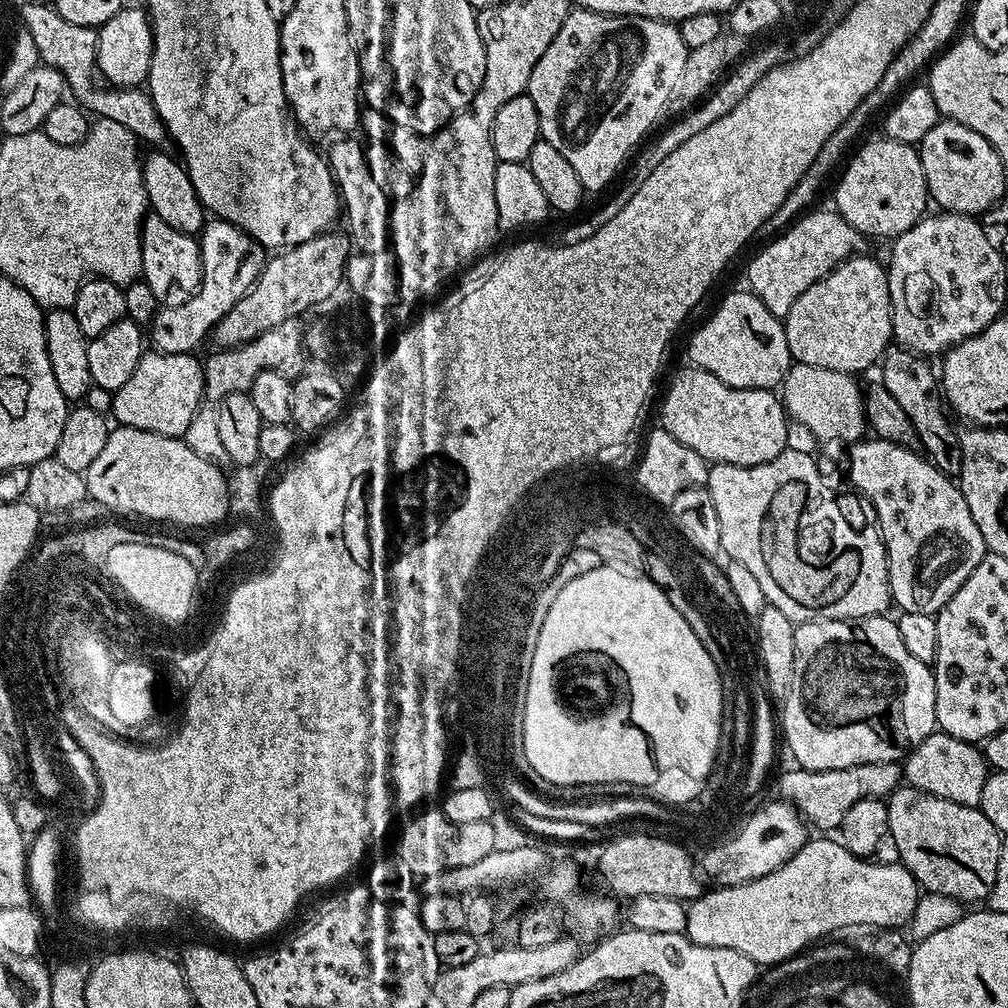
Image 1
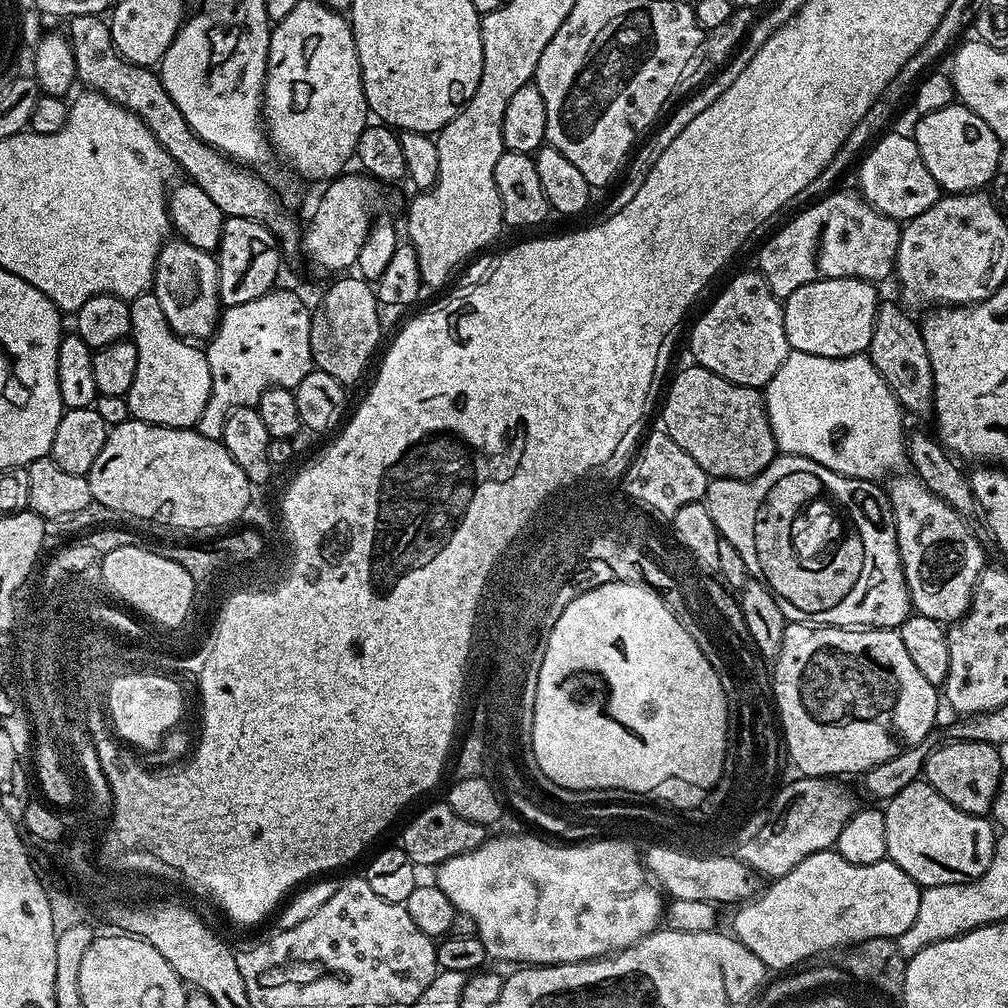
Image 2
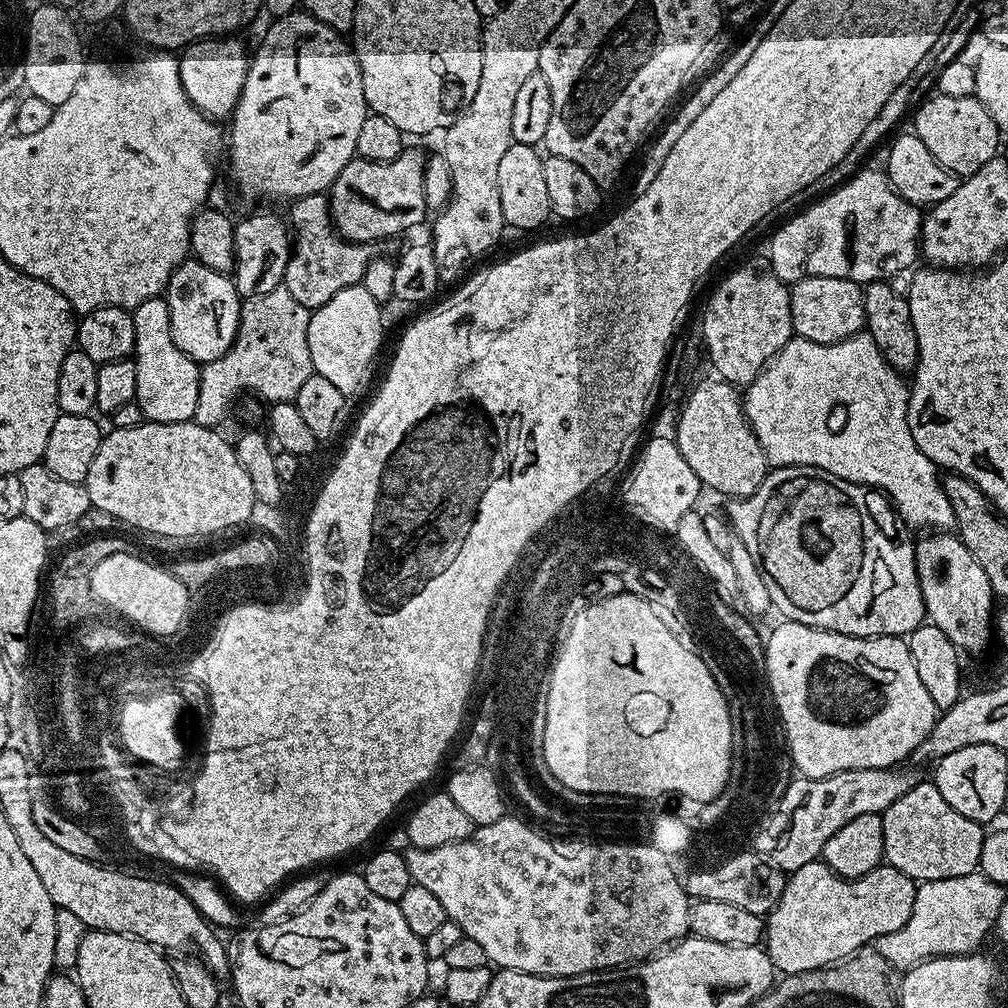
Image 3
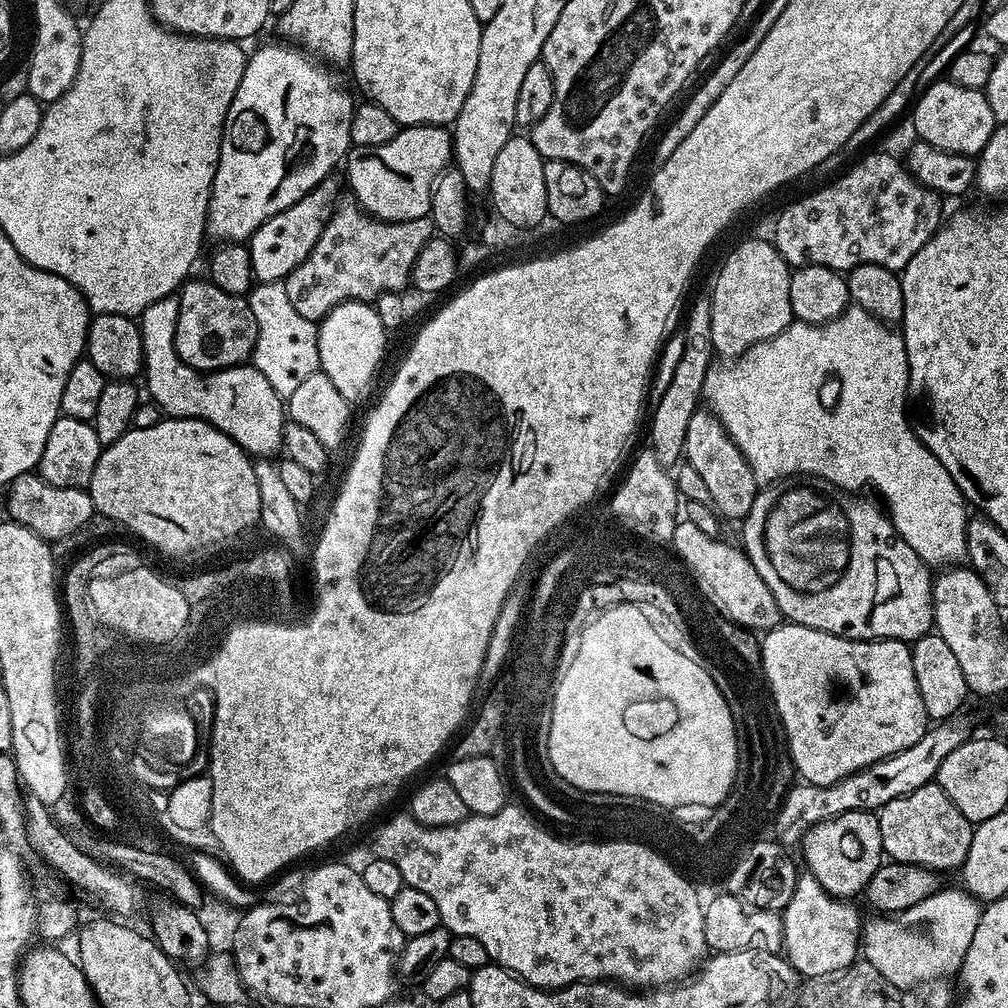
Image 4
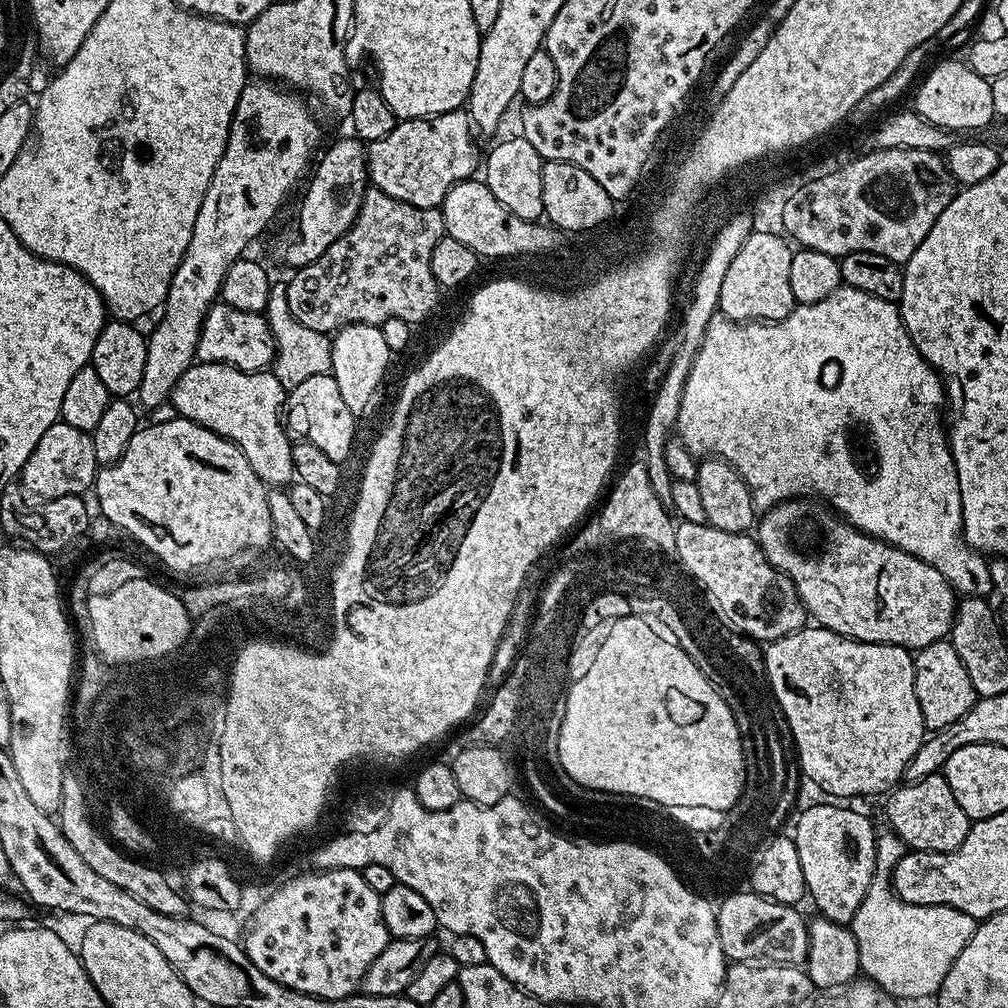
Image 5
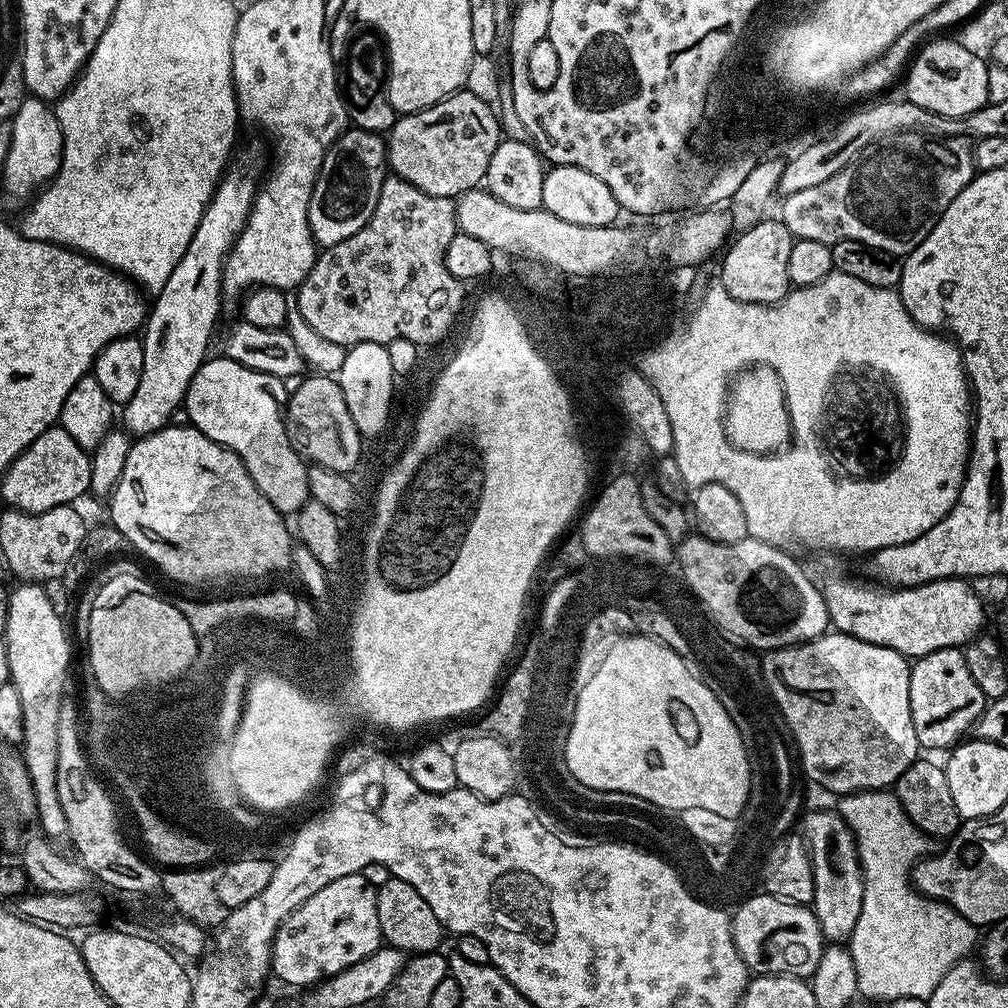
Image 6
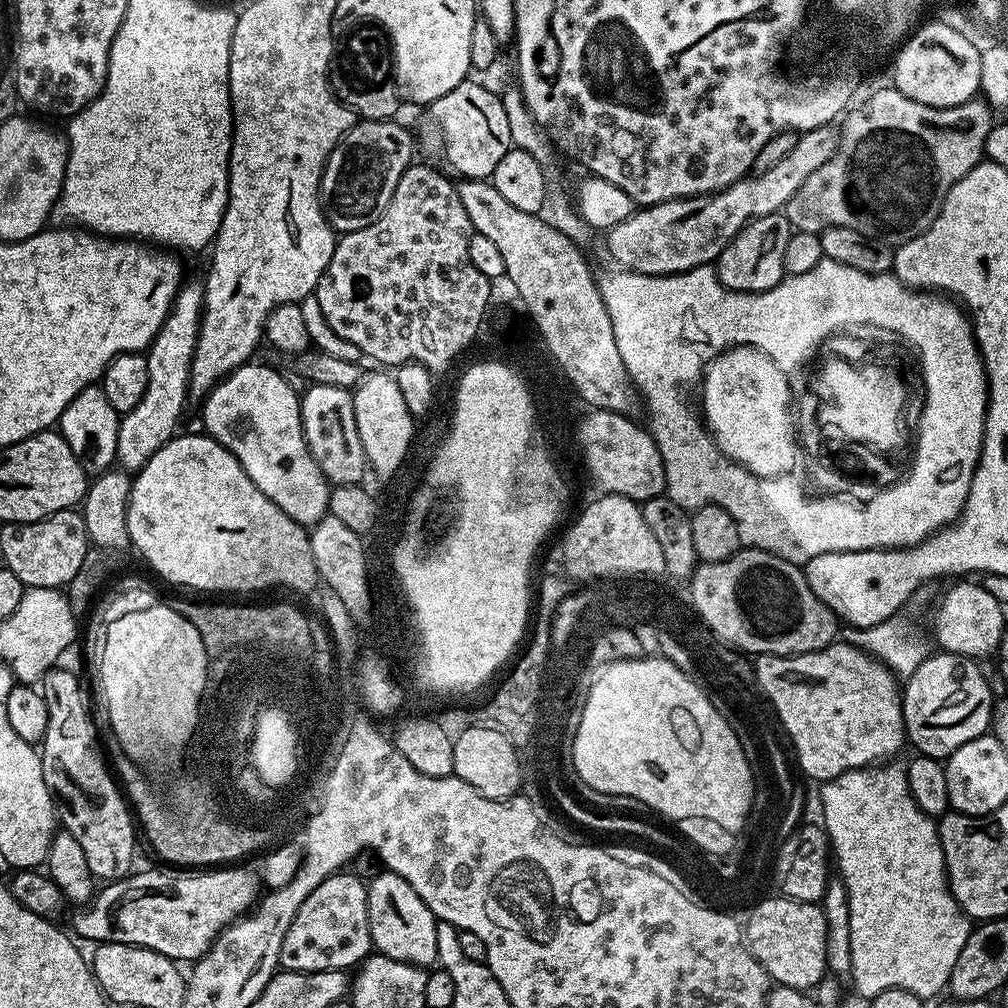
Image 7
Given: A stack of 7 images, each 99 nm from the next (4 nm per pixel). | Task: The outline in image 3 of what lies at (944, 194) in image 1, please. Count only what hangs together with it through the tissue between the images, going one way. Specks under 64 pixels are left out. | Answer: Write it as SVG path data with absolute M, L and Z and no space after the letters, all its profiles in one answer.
M932 94L929 100L921 102L920 109L916 112L914 135L926 142L926 150L934 154L934 158L943 168L956 173L960 178L973 175L980 166L1001 151L1002 130L994 122L994 118L986 114L986 106L982 106L975 95L950 98Z

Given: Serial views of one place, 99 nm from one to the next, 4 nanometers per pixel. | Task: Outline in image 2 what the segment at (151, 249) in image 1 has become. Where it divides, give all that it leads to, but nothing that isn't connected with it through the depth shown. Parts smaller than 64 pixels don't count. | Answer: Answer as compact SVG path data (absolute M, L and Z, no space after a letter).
M179 238L167 241L156 259L151 291L156 293L162 305L162 314L166 314L166 322L177 336L192 342L204 342L216 331L222 305L218 290L218 266L213 253L200 250Z

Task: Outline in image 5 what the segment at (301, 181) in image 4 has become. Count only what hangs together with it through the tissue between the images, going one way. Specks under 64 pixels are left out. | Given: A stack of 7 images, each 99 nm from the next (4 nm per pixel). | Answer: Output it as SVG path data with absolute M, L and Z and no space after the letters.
M264 78L253 79L244 85L230 122L226 150L214 170L214 178L210 178L202 207L198 209L190 246L186 246L178 270L174 270L168 296L159 313L160 321L152 336L150 332L147 337L146 370L142 370L138 393L141 409L169 403L178 378L182 378L196 360L202 322L217 303L226 270L230 270L233 262L241 259L247 253L244 251L267 230L268 223L287 202L292 187L305 179L321 147L320 124L295 95L299 96Z

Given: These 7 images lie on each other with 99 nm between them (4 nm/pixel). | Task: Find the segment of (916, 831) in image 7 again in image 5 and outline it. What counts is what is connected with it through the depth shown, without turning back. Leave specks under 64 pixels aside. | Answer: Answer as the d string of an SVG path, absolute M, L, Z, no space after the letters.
M884 830L876 837L876 873L870 882L870 890L866 898L862 898L862 906L854 914L850 925L854 938L858 942L858 958L860 972L869 980L873 980L882 990L886 990L897 1001L924 1000L935 997L939 992L950 966L954 966L954 958L962 954L962 946L970 942L977 921L970 914L962 914L962 910L954 910L947 906L918 906L898 898L892 890L892 868L904 856L904 843L891 830Z

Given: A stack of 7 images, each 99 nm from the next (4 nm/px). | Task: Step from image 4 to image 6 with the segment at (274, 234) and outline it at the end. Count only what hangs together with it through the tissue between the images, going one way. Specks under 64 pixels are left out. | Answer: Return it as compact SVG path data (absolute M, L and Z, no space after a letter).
M349 127L336 141L322 162L322 170L318 174L316 184L310 194L310 210L308 221L312 237L321 249L333 248L338 242L350 238L350 234L358 234L366 222L374 214L374 206L378 206L378 194L382 194L385 176L389 175L388 145L385 137L379 132L367 132L361 128Z

